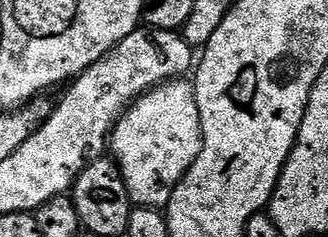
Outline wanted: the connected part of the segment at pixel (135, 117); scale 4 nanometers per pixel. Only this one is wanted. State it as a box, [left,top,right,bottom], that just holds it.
[109,80,203,207]

